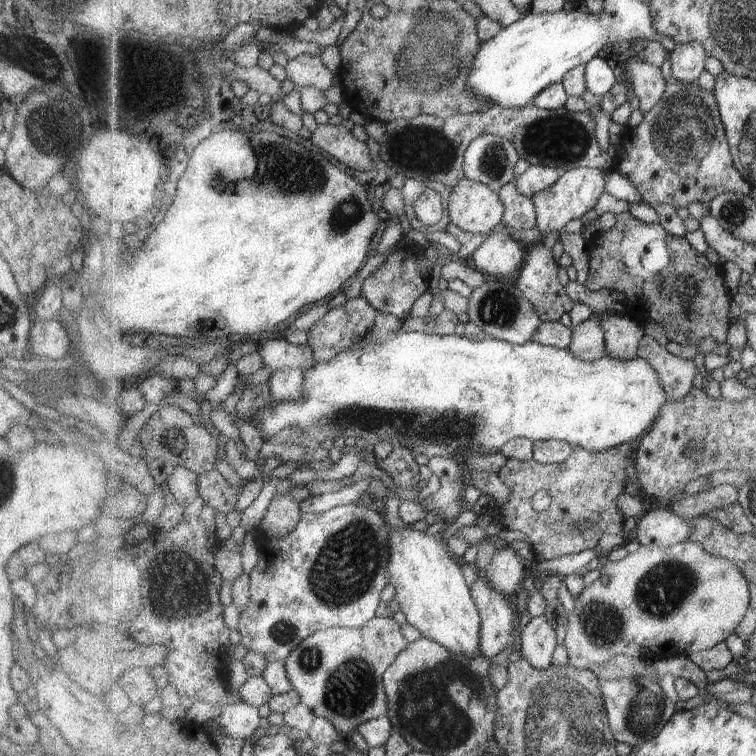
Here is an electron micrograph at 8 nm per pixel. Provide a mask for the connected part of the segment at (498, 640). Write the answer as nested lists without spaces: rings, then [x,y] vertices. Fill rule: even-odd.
[[[483,574],[471,587],[473,598],[476,600],[483,617],[481,620],[481,652],[483,656],[492,660],[494,656],[497,656],[505,648],[509,648],[510,645],[518,646],[518,634],[515,634],[517,629],[513,626],[515,624],[515,610],[511,608],[509,598],[505,598],[505,594],[493,588]]]

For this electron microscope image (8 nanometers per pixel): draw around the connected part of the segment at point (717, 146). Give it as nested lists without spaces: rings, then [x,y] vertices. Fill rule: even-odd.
[[[673,79],[673,82],[668,83],[667,90],[665,90],[661,102],[657,104],[653,110],[644,114],[643,122],[637,128],[628,129],[627,135],[623,141],[623,158],[621,158],[621,162],[619,162],[618,171],[627,176],[627,178],[635,184],[641,196],[643,196],[645,203],[653,204],[653,206],[655,206],[655,204],[667,204],[677,206],[677,208],[687,208],[691,202],[701,202],[703,205],[707,206],[713,199],[717,198],[717,195],[726,192],[741,193],[745,194],[745,196],[749,196],[749,194],[753,192],[753,186],[741,176],[741,172],[739,172],[739,169],[736,167],[736,161],[733,160],[728,136],[725,132],[724,121],[720,116],[720,105],[717,102],[714,92],[709,92],[705,90],[705,88],[701,88],[697,82],[689,84],[689,82]]]

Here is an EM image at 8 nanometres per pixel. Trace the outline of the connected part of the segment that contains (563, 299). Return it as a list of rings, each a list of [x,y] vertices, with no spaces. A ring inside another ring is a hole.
[[[543,242],[528,246],[526,249],[523,268],[521,268],[521,272],[514,278],[513,282],[517,285],[517,288],[524,292],[527,300],[535,306],[543,322],[559,321],[563,314],[570,314],[575,302],[569,296],[566,285],[563,286],[559,276],[557,276],[559,274],[559,264],[555,260],[554,251],[545,248]]]

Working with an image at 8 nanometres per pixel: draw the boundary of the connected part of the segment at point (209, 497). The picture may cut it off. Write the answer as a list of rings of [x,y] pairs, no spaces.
[[[217,470],[199,475],[198,492],[206,500],[209,506],[216,511],[231,511],[235,508],[235,503],[239,500],[241,488],[235,488],[233,484],[223,478]]]

